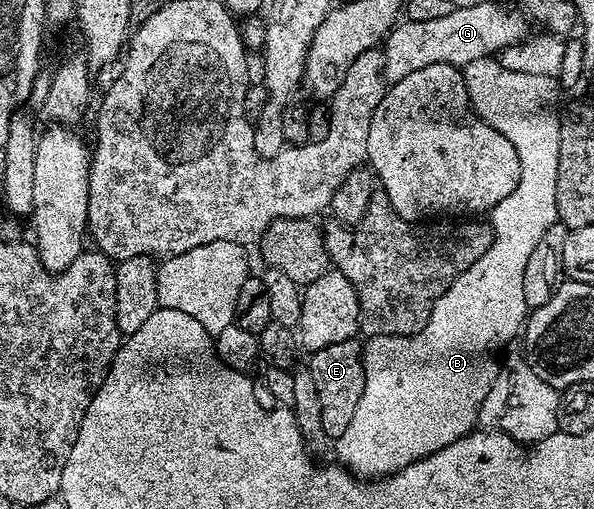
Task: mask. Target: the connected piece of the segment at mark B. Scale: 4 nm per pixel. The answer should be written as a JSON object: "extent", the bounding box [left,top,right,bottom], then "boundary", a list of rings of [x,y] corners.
{"extent":[334,57,562,481],"boundary":[[[478,57],[478,61],[470,61],[462,70],[464,84],[468,90],[468,100],[471,101],[477,115],[480,115],[491,127],[498,129],[498,133],[502,133],[502,137],[506,137],[506,141],[510,141],[510,145],[514,145],[514,149],[518,153],[520,180],[514,189],[514,193],[510,193],[510,197],[498,201],[498,205],[492,208],[490,212],[490,226],[492,229],[490,249],[482,257],[478,257],[478,261],[474,261],[474,265],[470,265],[470,269],[466,273],[459,275],[450,285],[450,289],[446,289],[446,293],[442,297],[438,297],[427,325],[416,335],[373,335],[367,340],[368,347],[366,343],[366,350],[364,351],[364,372],[366,373],[368,385],[362,393],[362,401],[358,401],[358,409],[354,409],[354,421],[346,429],[346,433],[342,433],[342,437],[335,440],[334,455],[340,458],[337,460],[347,467],[353,475],[363,477],[368,481],[376,481],[381,477],[392,475],[395,471],[402,470],[406,465],[410,465],[424,457],[430,457],[434,453],[438,453],[440,449],[446,449],[446,445],[458,441],[463,435],[467,435],[469,431],[477,426],[480,417],[480,400],[490,393],[490,389],[496,380],[496,374],[501,369],[498,355],[496,359],[496,350],[504,346],[504,348],[507,348],[509,346],[507,343],[515,335],[517,338],[521,334],[526,323],[526,308],[522,297],[522,273],[526,273],[526,261],[530,261],[530,253],[534,253],[534,245],[538,245],[542,233],[546,233],[546,229],[550,229],[550,225],[554,225],[558,221],[556,217],[556,186],[558,185],[558,149],[560,148],[560,120],[562,115],[559,110],[556,112],[557,88],[554,86],[553,80],[546,76],[514,73],[513,70],[506,69],[505,66],[500,64],[496,57]]]}

